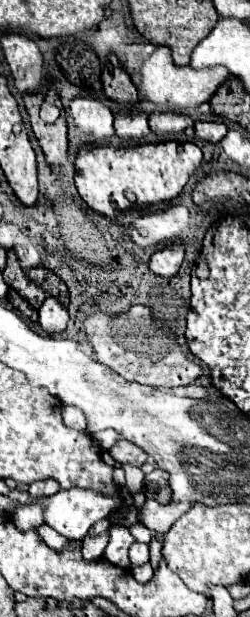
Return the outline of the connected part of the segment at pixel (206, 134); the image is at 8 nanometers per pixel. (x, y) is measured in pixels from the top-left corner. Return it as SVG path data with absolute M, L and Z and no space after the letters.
M196 121L194 131L196 131L196 137L218 143L226 135L228 127L222 121Z

